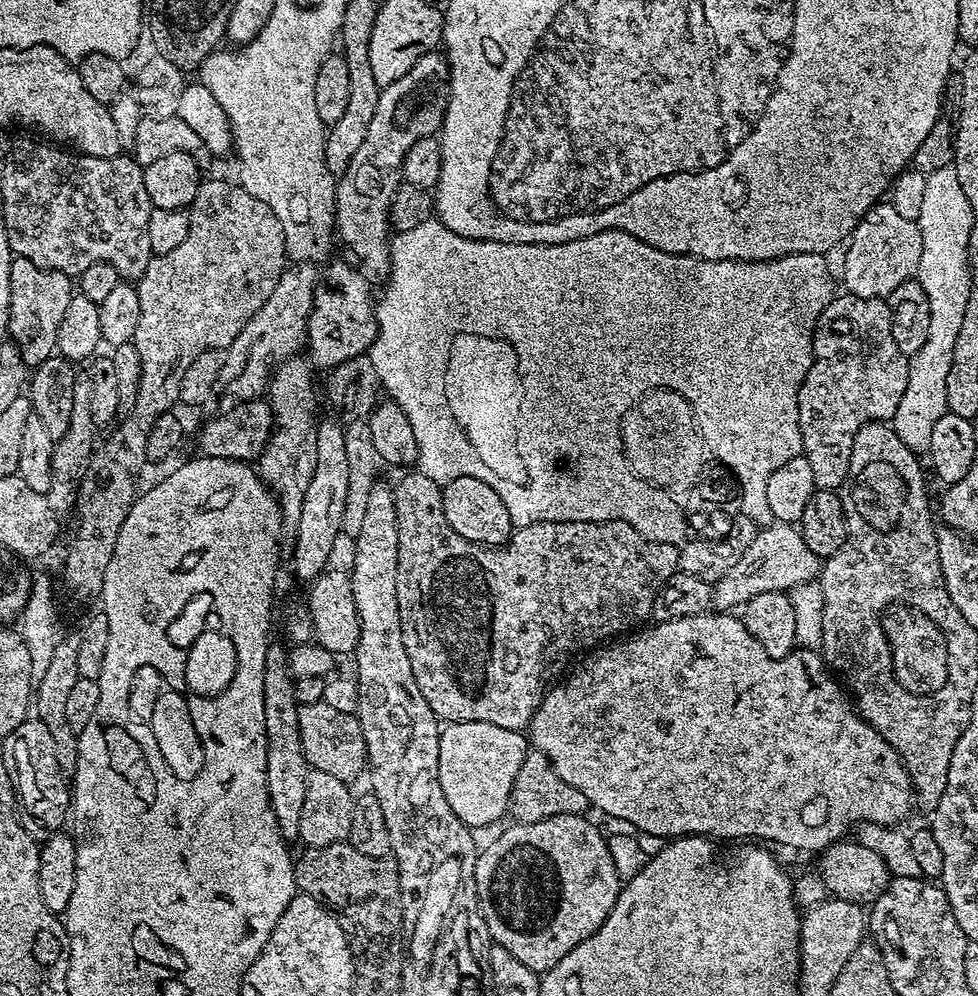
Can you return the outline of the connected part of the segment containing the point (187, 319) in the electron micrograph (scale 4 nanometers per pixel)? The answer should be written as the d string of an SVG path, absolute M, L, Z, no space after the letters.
M205 179L194 202L187 209L190 230L186 238L170 254L153 256L135 285L138 294L138 326L130 343L136 347L140 359L138 398L148 402L150 390L162 380L172 362L188 352L198 358L198 348L203 352L226 350L242 334L246 322L270 298L278 278L286 267L284 235L278 218L258 198L254 198L239 183L227 184L224 180Z

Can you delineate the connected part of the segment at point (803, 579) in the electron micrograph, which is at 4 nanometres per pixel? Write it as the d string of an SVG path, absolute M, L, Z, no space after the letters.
M773 522L761 527L742 550L738 562L711 585L710 604L717 613L728 614L747 604L750 598L767 592L788 592L799 584L811 584L820 575L821 557L812 553L800 537L799 527Z

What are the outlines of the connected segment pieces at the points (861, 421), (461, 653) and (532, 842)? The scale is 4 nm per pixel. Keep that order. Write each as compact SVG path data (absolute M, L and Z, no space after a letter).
M840 294L824 307L824 312L819 318L816 331L812 337L812 365L802 382L802 386L798 390L798 422L802 430L802 446L804 447L802 455L810 462L810 470L814 470L814 482L817 489L831 488L836 490L843 485L850 470L850 454L854 446L854 438L858 434L858 430L862 430L862 426L891 421L892 415L898 410L898 402L902 402L902 394L906 394L909 363L909 357L904 356L902 350L898 350L898 346L894 343L892 311L888 309L887 299L858 298L857 296Z
M408 470L401 476L404 477L401 478L400 485L397 483L392 493L398 528L398 578L396 581L398 582L398 614L402 622L402 646L406 646L406 654L410 658L410 666L414 670L414 682L418 682L418 690L422 690L422 698L426 698L426 706L430 706L430 710L440 722L448 724L490 722L490 726L502 726L502 730L519 732L527 729L546 689L569 667L568 659L576 655L579 657L643 625L645 623L643 620L647 621L652 613L654 598L660 589L671 581L680 567L680 548L677 545L659 544L653 540L647 540L641 532L634 530L634 526L621 520L538 522L525 528L515 529L509 540L495 548L471 544L466 542L466 538L454 534L454 530L446 522L446 514L440 505L442 485L434 482L434 478L426 478L426 474L422 474L419 470Z
M558 814L546 818L542 822L530 822L529 824L513 823L512 828L508 828L501 834L497 840L492 840L484 848L484 853L476 860L476 872L471 873L470 879L476 889L476 903L478 905L478 915L482 921L483 927L488 927L488 932L492 935L490 938L492 944L500 944L518 960L522 962L522 966L528 966L530 970L537 974L549 972L554 966L558 966L558 962L562 962L562 958L566 958L566 954L570 954L570 950L574 950L574 946L578 946L582 942L586 942L586 938L590 938L590 934L594 934L598 930L598 926L602 926L602 922L606 920L610 914L610 910L614 906L614 902L618 898L622 881L620 875L614 870L614 862L610 858L608 850L608 842L606 836L599 831L597 825L591 820L588 821L587 815L581 814Z

